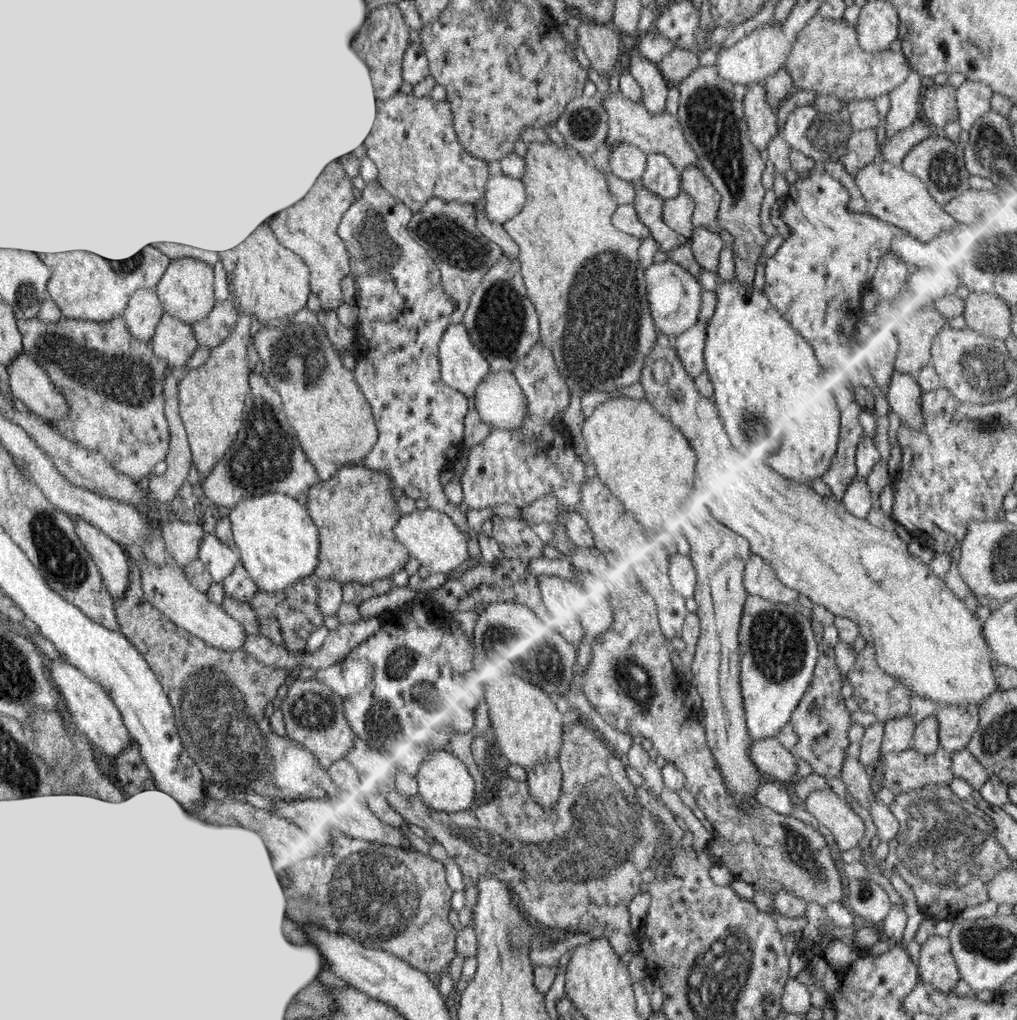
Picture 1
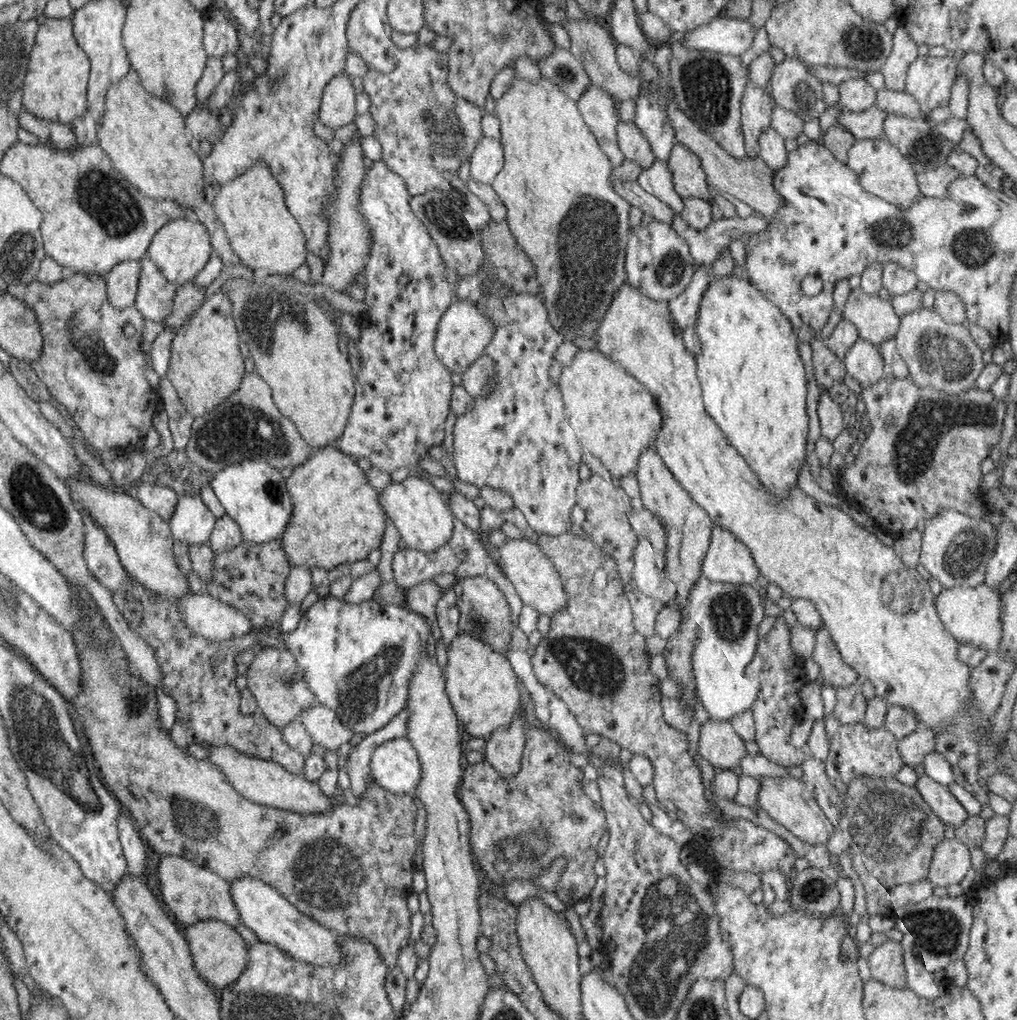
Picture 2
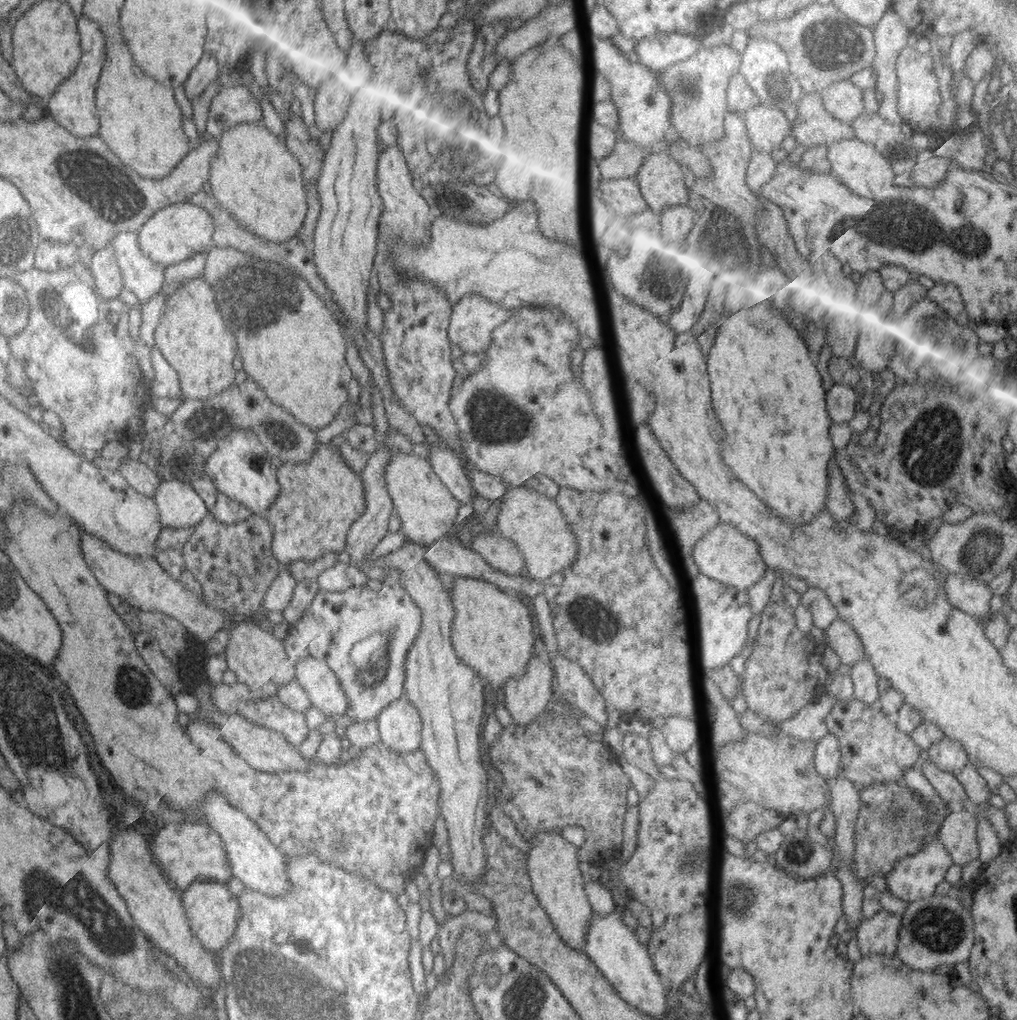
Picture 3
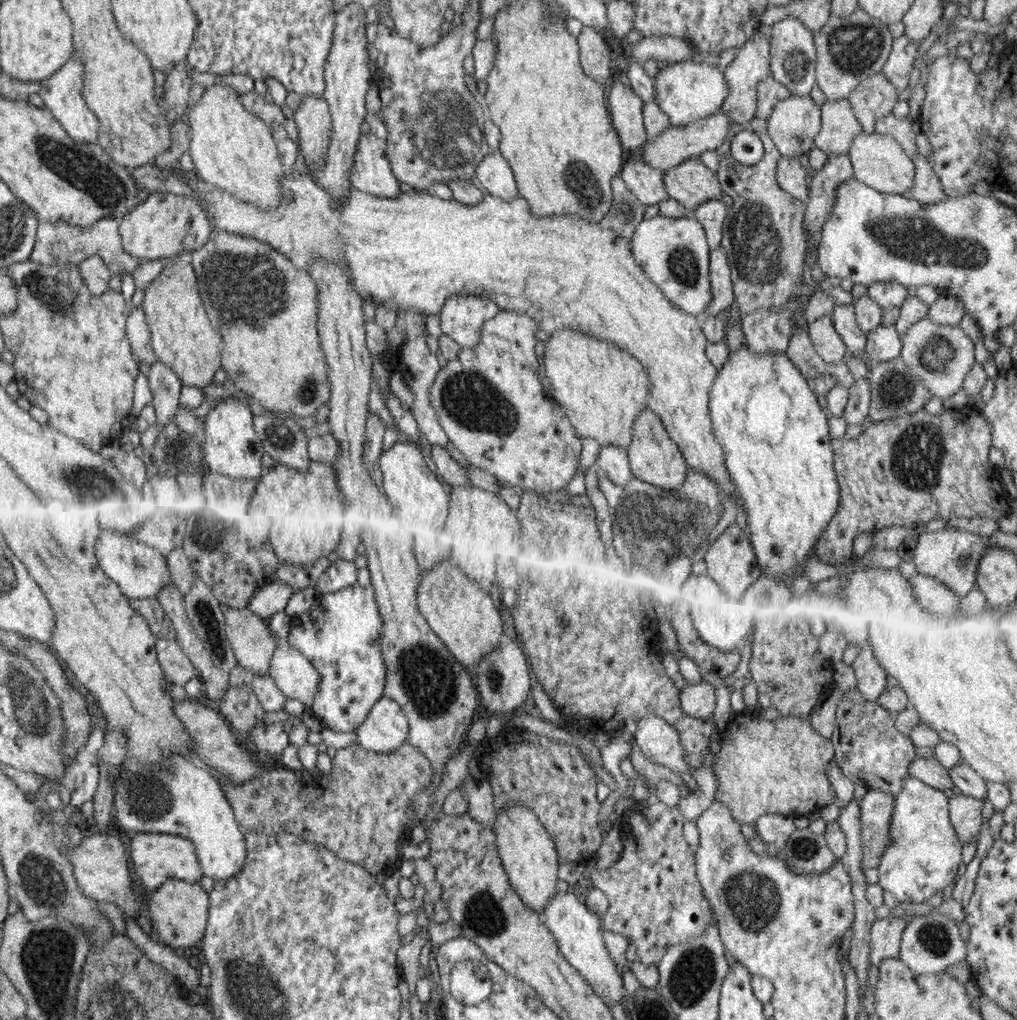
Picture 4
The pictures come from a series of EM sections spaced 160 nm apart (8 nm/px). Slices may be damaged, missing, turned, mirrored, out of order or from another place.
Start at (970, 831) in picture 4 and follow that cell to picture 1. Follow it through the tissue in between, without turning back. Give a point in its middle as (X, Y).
(1011, 886)

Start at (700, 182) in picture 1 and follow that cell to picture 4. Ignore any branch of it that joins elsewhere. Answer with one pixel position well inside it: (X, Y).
(691, 182)

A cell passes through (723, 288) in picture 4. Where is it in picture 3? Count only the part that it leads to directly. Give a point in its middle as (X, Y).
(682, 320)

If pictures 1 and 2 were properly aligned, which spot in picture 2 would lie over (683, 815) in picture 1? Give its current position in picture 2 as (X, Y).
(641, 809)

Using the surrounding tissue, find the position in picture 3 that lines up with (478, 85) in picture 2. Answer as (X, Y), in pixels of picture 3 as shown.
(484, 82)

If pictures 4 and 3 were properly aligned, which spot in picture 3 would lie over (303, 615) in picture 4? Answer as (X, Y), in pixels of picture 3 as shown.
(299, 624)

